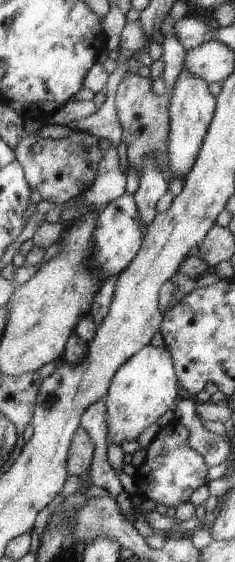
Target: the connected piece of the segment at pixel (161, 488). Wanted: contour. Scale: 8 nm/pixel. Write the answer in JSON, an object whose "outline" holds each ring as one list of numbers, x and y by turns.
{"outline":[[173,420,158,431,150,445,146,447,144,462,138,467,135,475,139,494,144,499,163,503,169,507,189,502,195,489,207,483,206,473,210,468,203,456,189,447,189,430,179,421]]}

